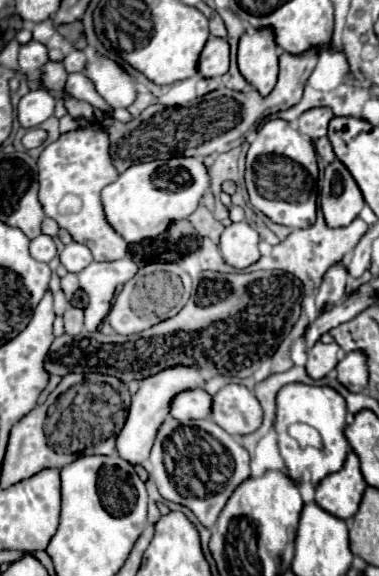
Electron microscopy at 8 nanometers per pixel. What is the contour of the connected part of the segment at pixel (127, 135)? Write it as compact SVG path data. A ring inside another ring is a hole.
M307 50L299 56L283 52L279 56L279 80L269 96L261 96L257 90L237 92L225 86L205 94L197 104L185 108L165 108L161 104L149 106L143 114L127 124L117 120L105 120L103 126L111 138L111 158L117 172L125 172L129 166L151 160L169 160L173 156L209 156L217 152L229 152L245 142L249 132L255 132L259 122L269 114L281 112L297 104L303 96L303 86L311 76L319 58L319 50Z

